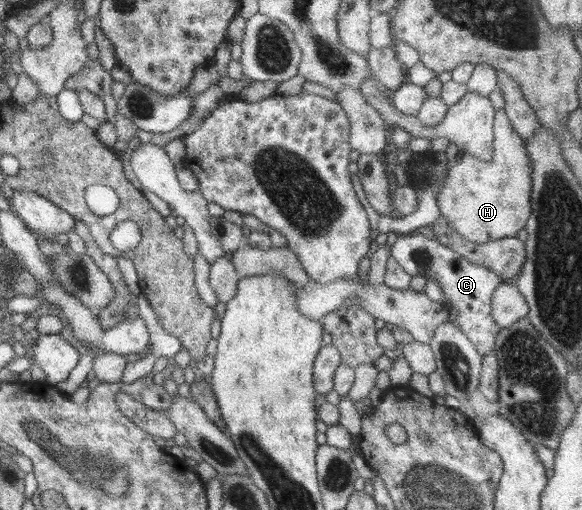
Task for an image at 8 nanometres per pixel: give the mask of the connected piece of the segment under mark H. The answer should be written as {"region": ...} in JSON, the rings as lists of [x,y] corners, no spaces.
{"region":[[[498,109],[494,115],[493,157],[483,160],[464,152],[458,164],[448,166],[436,200],[443,219],[470,242],[482,244],[516,237],[517,232],[526,226],[532,212],[532,167],[524,144],[505,110]]]}

